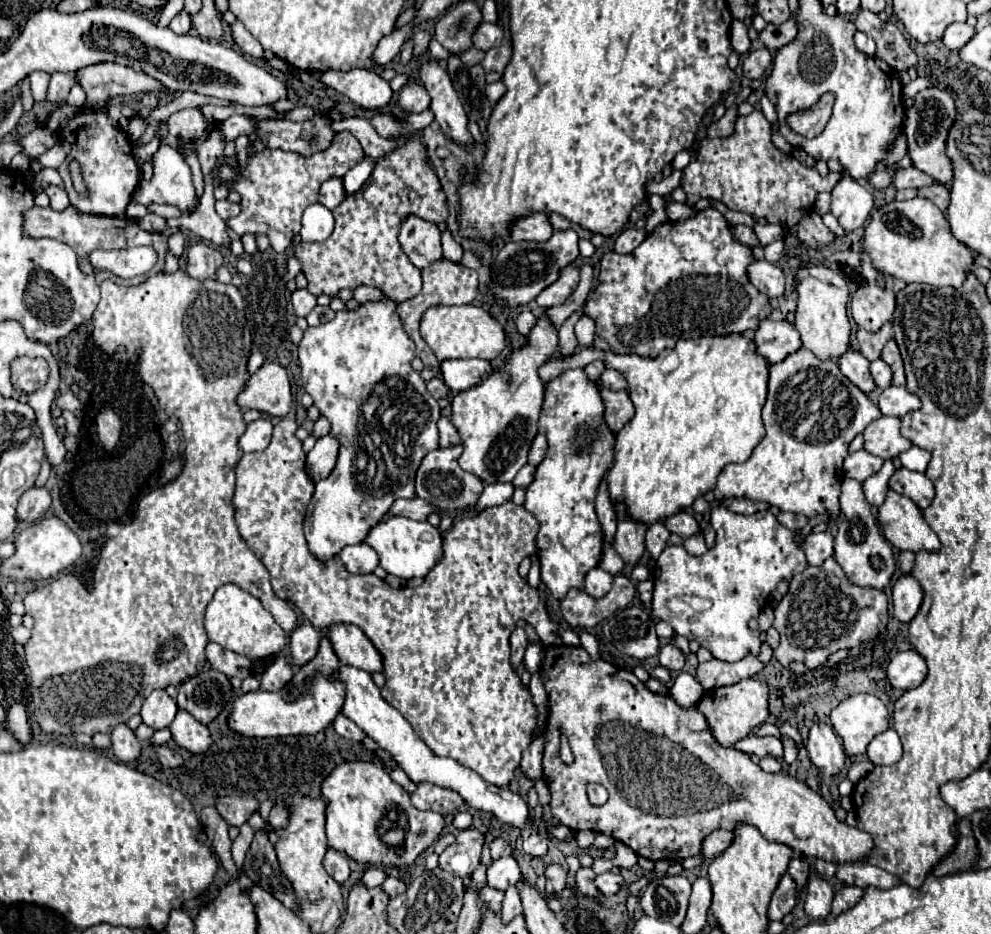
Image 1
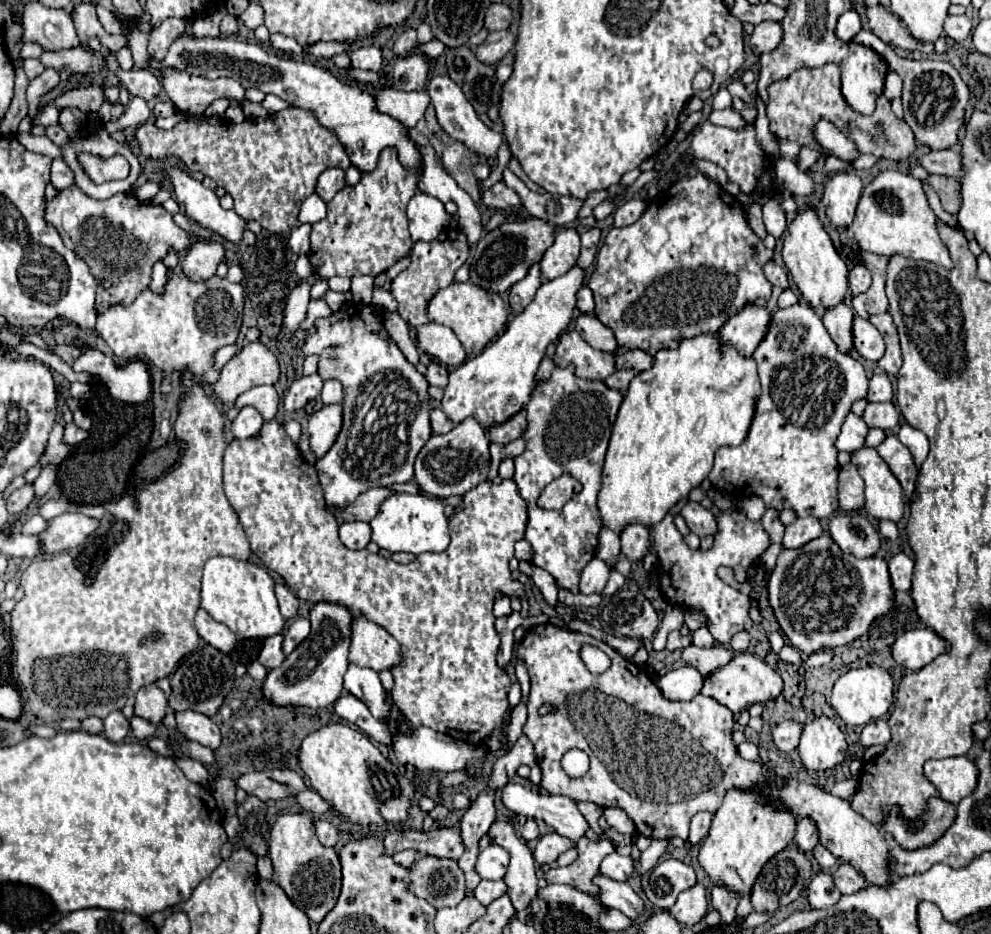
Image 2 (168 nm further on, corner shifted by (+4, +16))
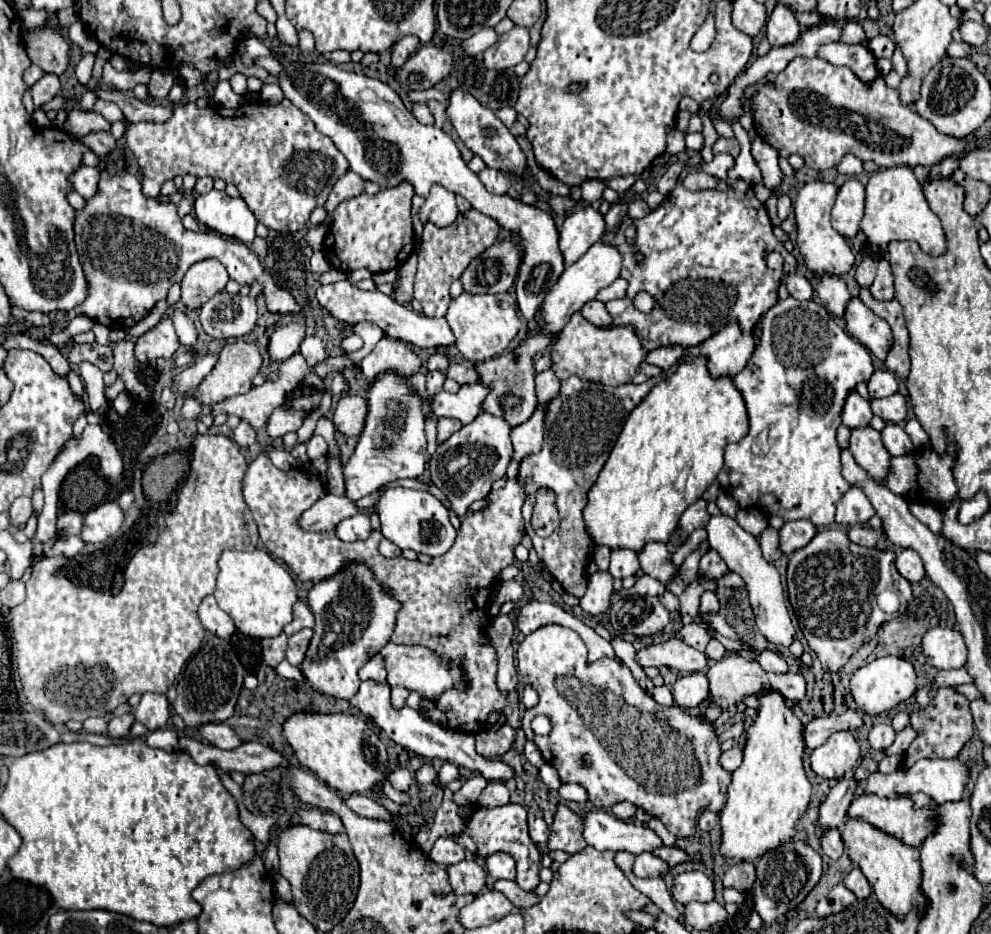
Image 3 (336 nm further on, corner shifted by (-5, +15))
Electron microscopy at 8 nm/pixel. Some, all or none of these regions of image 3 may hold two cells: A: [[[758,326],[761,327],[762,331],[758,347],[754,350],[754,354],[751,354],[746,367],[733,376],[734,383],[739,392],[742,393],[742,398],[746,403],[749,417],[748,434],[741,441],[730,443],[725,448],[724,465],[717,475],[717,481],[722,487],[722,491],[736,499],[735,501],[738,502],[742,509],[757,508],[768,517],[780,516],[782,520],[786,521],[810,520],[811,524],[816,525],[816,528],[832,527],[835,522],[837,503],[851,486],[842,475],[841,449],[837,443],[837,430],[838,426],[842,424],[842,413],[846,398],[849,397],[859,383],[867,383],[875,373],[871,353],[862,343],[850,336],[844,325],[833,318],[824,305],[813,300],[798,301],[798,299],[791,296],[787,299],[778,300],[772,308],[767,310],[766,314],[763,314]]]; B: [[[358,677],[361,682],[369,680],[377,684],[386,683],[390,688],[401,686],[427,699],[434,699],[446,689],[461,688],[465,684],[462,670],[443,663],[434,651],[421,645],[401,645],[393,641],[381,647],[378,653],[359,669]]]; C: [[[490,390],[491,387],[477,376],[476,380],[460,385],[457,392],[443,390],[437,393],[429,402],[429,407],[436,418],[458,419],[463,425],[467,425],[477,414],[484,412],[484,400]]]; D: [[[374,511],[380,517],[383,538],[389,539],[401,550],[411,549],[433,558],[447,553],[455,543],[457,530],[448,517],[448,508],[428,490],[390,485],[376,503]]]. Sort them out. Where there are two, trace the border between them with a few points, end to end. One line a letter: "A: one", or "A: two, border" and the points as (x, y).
A: one
B: two, border (376, 654), (384, 662), (386, 682)
C: one
D: one

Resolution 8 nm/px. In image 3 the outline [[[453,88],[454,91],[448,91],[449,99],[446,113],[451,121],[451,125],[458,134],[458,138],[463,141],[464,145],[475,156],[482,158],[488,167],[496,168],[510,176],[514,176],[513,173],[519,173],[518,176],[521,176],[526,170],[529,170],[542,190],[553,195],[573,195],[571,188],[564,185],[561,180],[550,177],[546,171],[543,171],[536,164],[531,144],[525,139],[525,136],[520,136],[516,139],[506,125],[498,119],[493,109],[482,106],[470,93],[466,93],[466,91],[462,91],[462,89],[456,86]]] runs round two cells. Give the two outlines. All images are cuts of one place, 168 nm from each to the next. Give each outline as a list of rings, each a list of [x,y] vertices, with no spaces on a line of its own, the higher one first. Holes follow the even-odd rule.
[[[456,86],[453,88],[454,91],[448,91],[446,113],[458,138],[475,156],[482,158],[488,167],[496,168],[510,176],[514,176],[513,173],[519,173],[518,176],[521,176],[527,170],[527,163],[524,152],[520,150],[518,139],[498,119],[493,109],[482,106],[470,93]]]
[[[520,136],[518,138],[518,142],[520,150],[524,152],[526,157],[527,170],[532,173],[535,181],[543,191],[547,191],[548,193],[559,196],[573,195],[573,190],[571,188],[564,185],[561,180],[550,177],[546,171],[543,171],[543,169],[538,164],[536,164],[531,144],[525,139],[525,136]]]

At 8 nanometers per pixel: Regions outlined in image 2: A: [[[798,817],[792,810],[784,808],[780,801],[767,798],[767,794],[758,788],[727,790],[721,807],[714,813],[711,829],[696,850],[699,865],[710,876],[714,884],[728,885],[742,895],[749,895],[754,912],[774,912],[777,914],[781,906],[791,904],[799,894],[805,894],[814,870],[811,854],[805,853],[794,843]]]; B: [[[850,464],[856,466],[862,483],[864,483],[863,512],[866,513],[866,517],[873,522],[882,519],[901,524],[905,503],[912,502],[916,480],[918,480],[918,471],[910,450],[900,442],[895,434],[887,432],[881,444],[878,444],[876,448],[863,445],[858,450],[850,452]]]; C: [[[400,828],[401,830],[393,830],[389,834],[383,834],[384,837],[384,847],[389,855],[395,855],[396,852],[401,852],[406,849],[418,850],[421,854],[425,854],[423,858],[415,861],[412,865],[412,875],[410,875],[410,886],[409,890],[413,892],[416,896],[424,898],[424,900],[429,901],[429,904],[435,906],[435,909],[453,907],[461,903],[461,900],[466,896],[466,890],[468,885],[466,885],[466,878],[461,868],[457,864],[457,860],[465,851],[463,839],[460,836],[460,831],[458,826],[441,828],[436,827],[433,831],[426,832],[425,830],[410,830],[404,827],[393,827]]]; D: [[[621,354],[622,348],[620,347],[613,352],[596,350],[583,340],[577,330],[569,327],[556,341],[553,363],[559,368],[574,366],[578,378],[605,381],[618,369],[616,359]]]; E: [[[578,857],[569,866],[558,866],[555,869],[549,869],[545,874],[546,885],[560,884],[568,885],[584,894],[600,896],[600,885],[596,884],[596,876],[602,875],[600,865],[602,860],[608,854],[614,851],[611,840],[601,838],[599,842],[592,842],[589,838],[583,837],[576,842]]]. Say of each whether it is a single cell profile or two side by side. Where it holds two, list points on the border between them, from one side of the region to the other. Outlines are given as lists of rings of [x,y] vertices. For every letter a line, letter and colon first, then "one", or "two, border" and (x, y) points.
A: two, border (793, 842), (777, 851), (762, 866), (753, 881), (749, 894)
B: two, border (876, 448), (878, 455), (888, 466), (900, 485), (901, 495), (905, 502)
C: two, border (426, 855), (435, 855), (456, 861)
D: one
E: one

